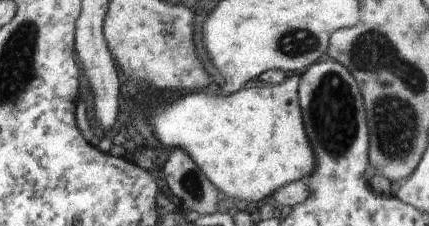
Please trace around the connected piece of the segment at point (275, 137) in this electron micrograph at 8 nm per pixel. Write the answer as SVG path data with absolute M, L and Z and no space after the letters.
M293 74L281 84L251 86L229 96L219 94L215 86L205 92L174 98L169 104L157 102L151 108L151 126L165 148L185 150L219 192L236 200L259 202L271 198L279 188L291 182L306 182L315 170L315 154L307 140L299 106L299 80L299 74Z

